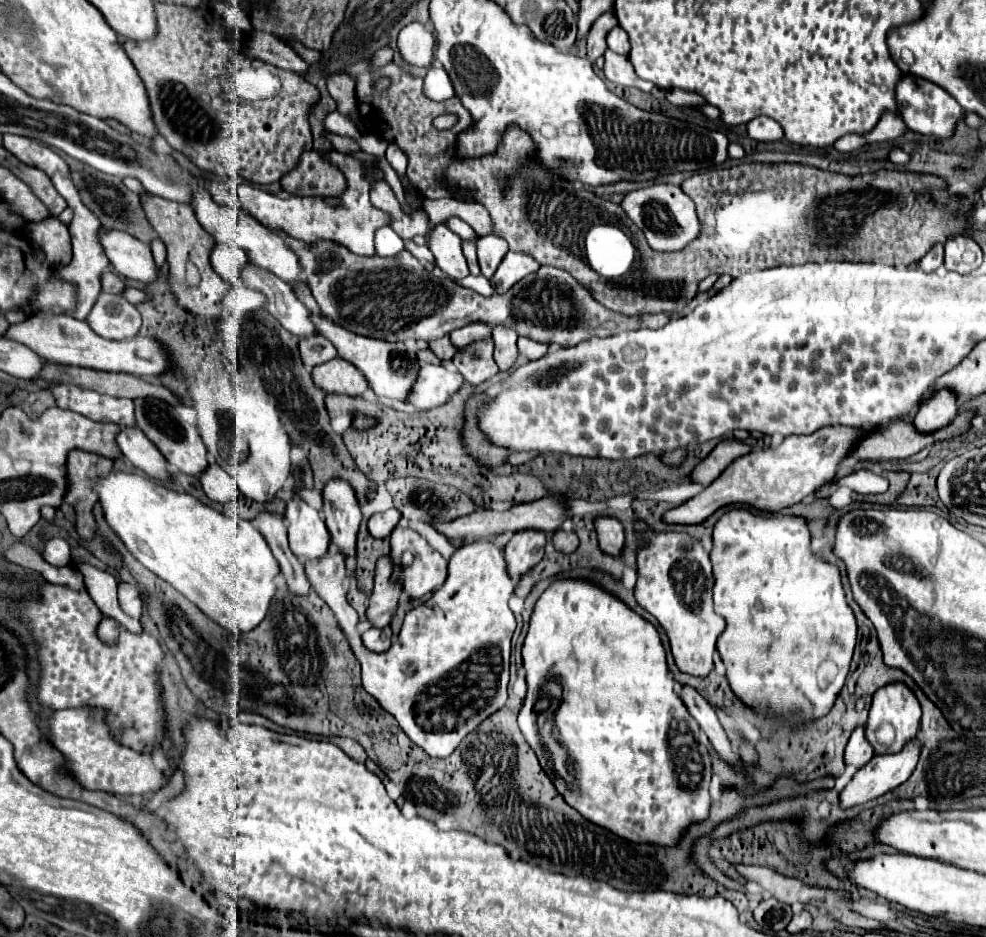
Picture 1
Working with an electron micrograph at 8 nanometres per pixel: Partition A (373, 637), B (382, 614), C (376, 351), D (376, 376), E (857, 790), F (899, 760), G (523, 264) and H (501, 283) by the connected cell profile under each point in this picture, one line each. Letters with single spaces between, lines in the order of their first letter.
A
B
C D
E F
G H

